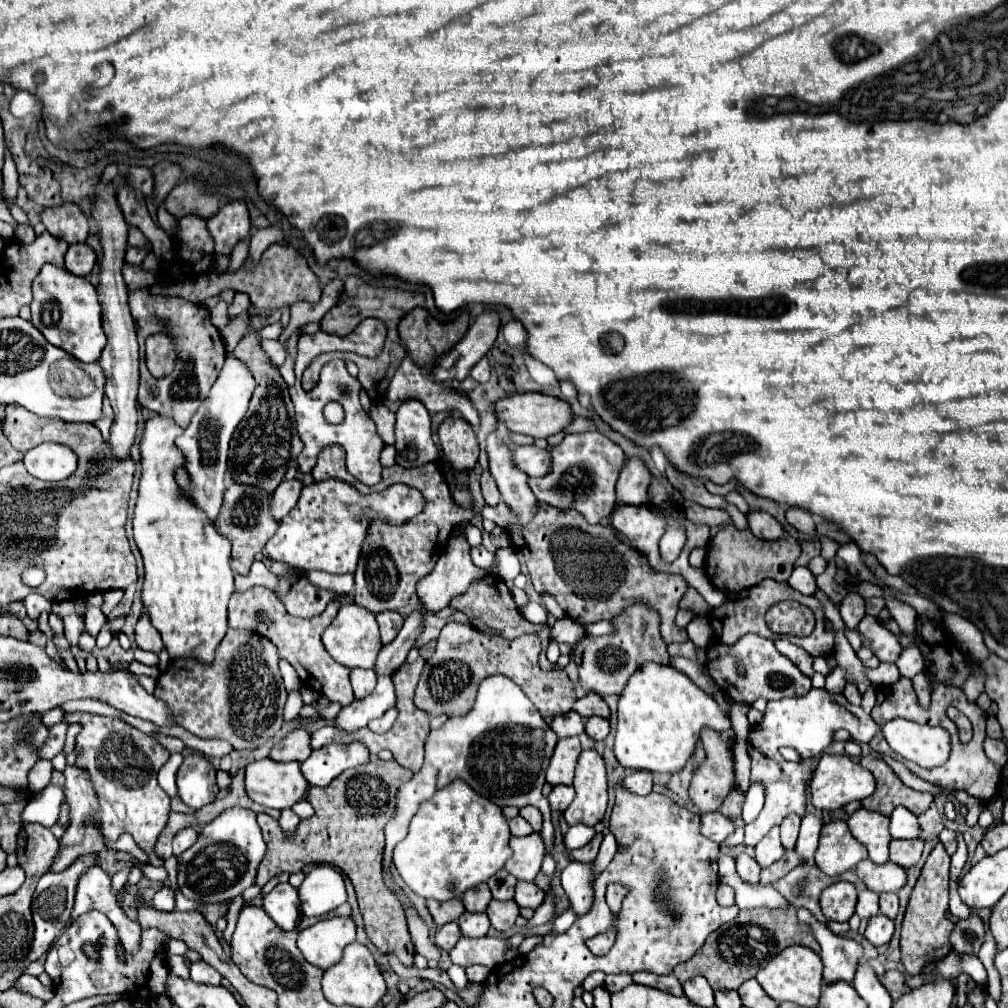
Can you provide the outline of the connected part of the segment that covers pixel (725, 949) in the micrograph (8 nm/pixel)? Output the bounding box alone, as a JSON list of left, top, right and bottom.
[675,907,819,991]

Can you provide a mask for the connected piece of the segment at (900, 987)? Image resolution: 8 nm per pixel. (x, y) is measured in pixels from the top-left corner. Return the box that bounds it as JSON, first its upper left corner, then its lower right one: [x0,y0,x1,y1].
[879,971,907,993]

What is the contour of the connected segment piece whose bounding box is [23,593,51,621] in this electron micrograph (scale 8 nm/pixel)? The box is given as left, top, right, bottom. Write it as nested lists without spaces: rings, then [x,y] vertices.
[[[37,593],[29,594],[23,602],[27,611],[27,615],[29,615],[29,619],[33,619],[33,621],[37,621],[37,619],[39,619],[39,613],[41,613],[43,609],[50,609],[51,607],[51,603]]]

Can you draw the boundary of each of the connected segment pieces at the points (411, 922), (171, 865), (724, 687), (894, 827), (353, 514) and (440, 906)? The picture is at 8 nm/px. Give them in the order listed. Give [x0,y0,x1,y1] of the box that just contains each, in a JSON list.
[[403,905,441,961],[164,856,180,891],[707,635,811,703],[891,807,921,839],[267,481,423,573],[427,899,465,927]]

